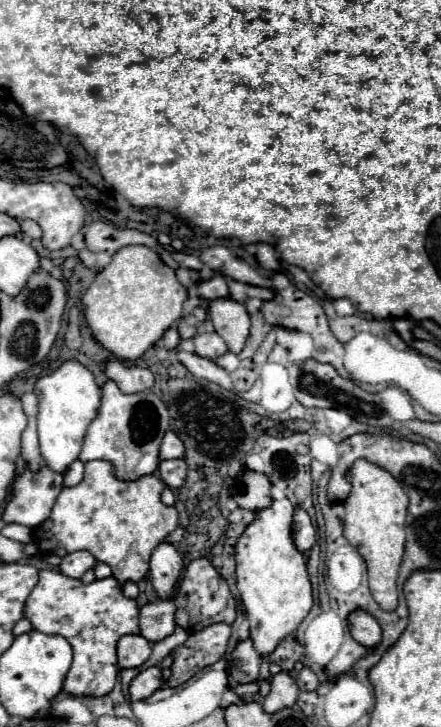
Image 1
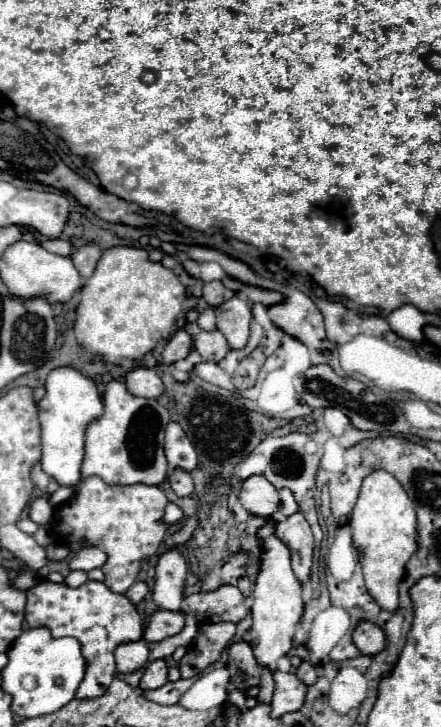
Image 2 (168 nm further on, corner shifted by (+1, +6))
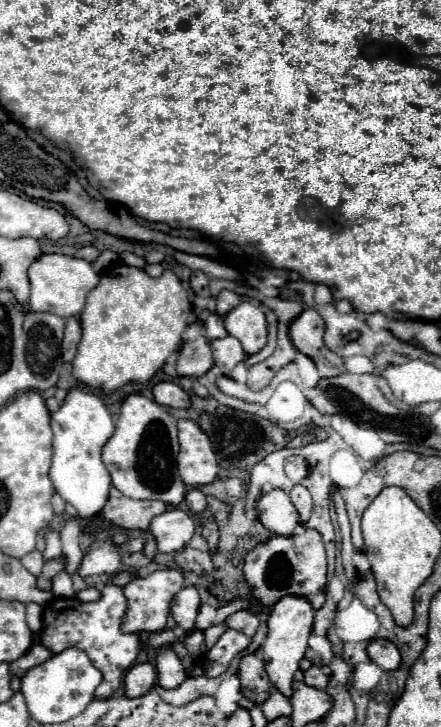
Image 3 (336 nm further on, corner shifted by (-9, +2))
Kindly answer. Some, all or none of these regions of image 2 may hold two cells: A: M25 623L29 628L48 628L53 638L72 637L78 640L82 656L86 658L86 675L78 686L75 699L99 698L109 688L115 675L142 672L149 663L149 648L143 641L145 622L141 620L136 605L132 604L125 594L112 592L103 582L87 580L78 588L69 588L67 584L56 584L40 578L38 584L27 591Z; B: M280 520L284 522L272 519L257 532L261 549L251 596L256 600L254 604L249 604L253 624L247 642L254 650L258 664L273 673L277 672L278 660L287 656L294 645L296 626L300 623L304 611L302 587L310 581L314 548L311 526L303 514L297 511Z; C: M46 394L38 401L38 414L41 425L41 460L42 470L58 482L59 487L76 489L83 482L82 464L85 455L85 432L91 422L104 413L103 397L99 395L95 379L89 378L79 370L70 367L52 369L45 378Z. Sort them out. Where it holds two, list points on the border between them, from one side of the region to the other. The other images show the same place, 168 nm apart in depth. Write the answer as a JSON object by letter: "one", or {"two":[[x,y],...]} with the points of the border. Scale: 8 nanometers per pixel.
{"A":{"two":[[142,639],[120,643],[115,648],[114,662],[118,673]]},"B":{"two":[[276,520],[274,523],[274,534],[289,551],[291,570],[302,584]]},"C":"one"}

